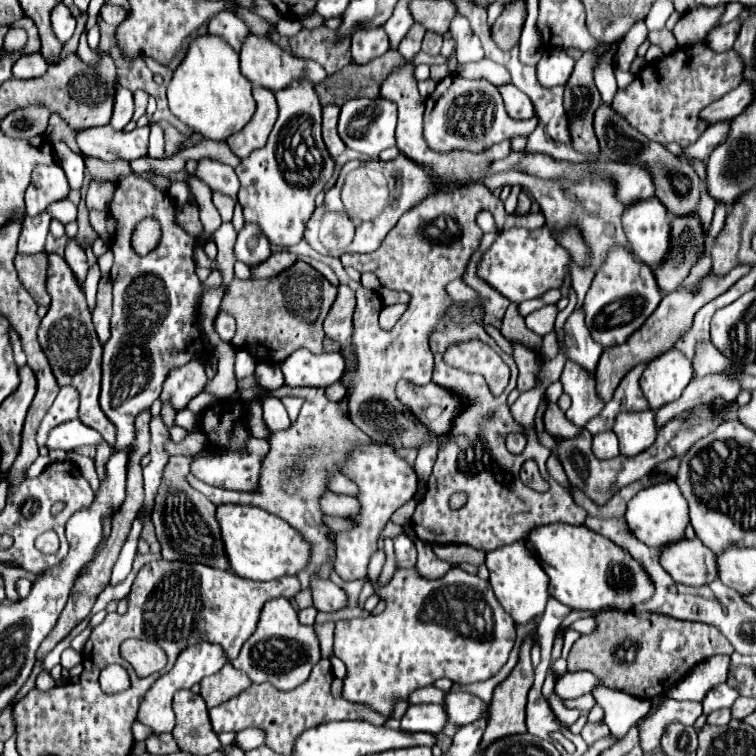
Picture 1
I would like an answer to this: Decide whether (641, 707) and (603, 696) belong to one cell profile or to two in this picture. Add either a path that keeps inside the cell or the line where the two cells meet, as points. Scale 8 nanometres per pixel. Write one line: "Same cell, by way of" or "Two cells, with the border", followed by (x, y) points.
Same cell, by way of (622, 709)

